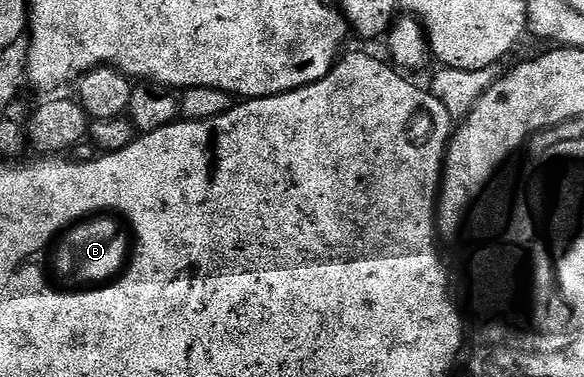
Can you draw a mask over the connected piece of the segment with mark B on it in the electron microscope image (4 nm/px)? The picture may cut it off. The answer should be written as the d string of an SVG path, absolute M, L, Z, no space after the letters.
M97 205L87 216L77 215L72 224L51 237L32 256L32 266L37 268L42 281L53 291L60 291L65 298L79 296L92 299L105 291L120 286L118 280L124 274L124 256L132 254L128 234L136 228L134 216L127 209Z

